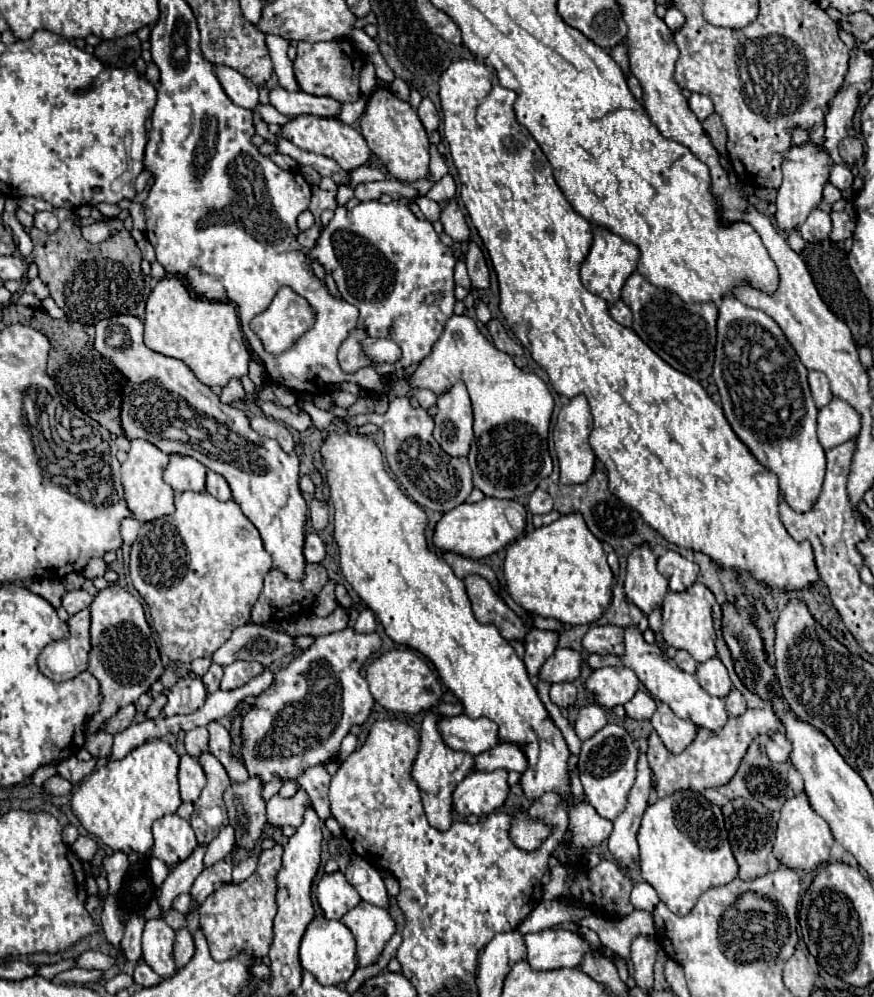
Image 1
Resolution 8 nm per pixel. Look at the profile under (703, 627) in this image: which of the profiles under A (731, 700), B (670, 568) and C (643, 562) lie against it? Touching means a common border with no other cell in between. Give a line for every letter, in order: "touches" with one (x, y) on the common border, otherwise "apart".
A: apart
B: touches (684, 589)
C: touches (664, 597)

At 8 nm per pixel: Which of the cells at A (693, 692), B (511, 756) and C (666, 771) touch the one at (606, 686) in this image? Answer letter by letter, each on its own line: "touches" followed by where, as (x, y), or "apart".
A: touches (623, 667)
B: apart
C: apart

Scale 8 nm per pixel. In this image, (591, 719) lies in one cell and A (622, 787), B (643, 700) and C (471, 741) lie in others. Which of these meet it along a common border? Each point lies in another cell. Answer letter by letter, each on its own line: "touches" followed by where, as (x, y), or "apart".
A: touches (594, 733)
B: apart
C: apart

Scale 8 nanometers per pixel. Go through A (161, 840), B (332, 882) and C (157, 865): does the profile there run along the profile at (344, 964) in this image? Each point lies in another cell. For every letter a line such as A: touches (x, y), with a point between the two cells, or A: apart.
A: apart
B: touches (331, 918)
C: apart

